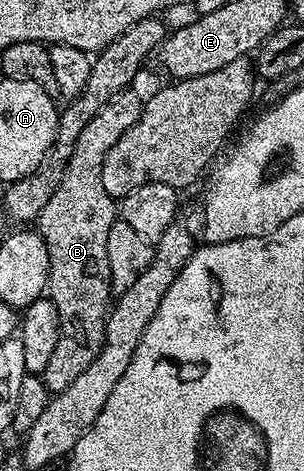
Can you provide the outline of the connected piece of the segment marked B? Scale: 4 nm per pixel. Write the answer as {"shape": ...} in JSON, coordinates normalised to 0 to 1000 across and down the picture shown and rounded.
{"shape":[[[428,187],[368,208],[326,234],[322,244],[273,270],[273,280],[260,280],[247,323],[234,323],[234,340],[214,344],[207,382],[194,399],[181,399],[168,425],[155,425],[155,442],[141,442],[115,473],[122,495],[155,518],[161,546],[155,631],[181,645],[181,662],[194,662],[194,724],[181,730],[181,749],[168,754],[141,796],[148,820],[164,832],[220,824],[220,815],[237,815],[270,790],[286,790],[286,781],[326,756],[332,732],[345,726],[345,679],[365,656],[352,493],[365,493],[365,476],[388,469],[391,437],[352,408],[352,399],[339,399],[339,340],[352,340],[352,323],[365,323],[365,314],[378,314],[388,297],[457,255],[470,208],[444,193],[447,189]]]}

